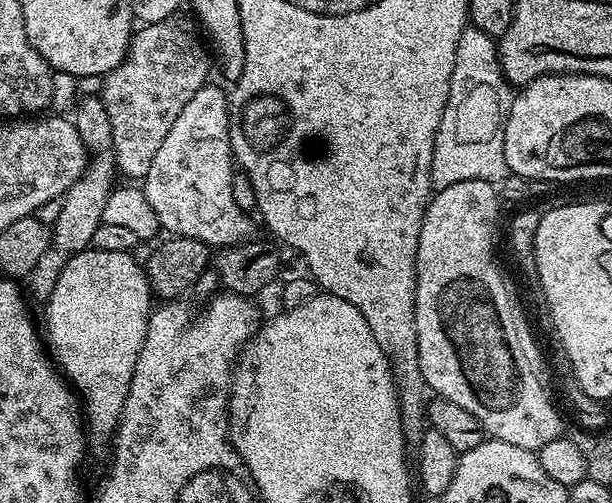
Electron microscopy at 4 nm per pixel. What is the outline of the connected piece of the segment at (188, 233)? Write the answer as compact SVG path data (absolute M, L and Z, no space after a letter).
M215 82L203 84L182 106L182 114L174 118L174 126L170 126L170 134L166 134L162 146L158 146L158 154L154 154L154 162L150 162L150 170L142 177L142 189L150 206L157 214L161 229L172 236L194 238L202 243L215 246L235 246L247 241L252 232L252 220L249 213L234 202L232 193L232 177L234 161L230 134L228 133L228 106L230 100Z

